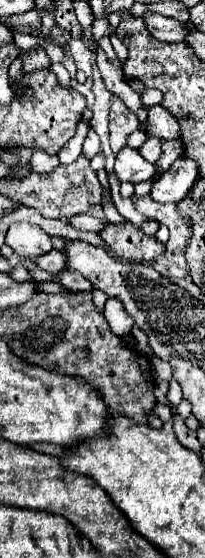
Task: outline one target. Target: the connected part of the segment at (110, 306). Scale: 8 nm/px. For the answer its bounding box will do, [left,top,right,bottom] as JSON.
[103,298,133,336]

